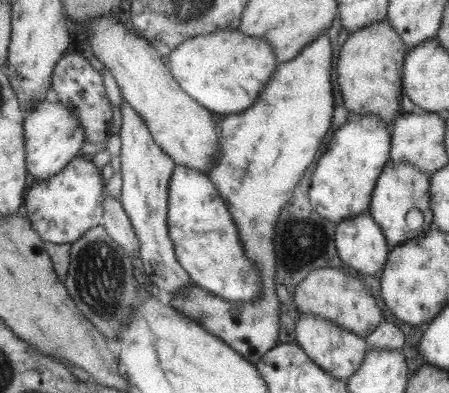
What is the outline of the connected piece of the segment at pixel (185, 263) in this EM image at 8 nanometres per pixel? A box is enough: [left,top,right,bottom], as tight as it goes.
[167,164,261,302]

